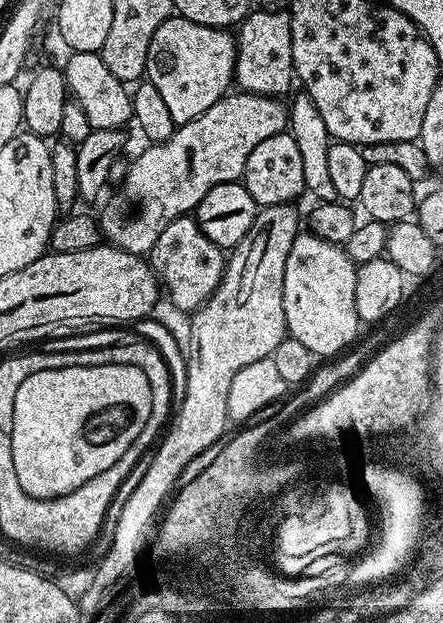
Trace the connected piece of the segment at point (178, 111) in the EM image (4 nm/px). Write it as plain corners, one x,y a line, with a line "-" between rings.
170,16
151,36
145,78
159,88
159,96
163,96
173,123
193,122
230,93
237,72
237,52
237,39
228,29

